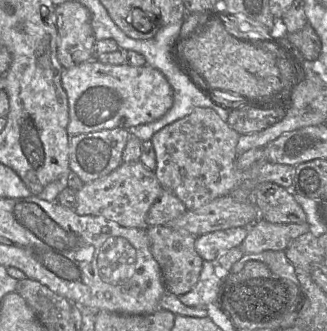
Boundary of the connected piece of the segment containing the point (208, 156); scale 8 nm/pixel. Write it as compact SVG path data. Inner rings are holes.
M197 107L189 115L165 126L151 138L156 155L155 176L162 188L172 192L185 205L187 210L196 210L214 199L228 195L236 187L255 188L262 182L272 182L291 189L295 176L295 166L272 163L253 165L245 171L236 167L237 142L240 134L223 121L212 108Z

